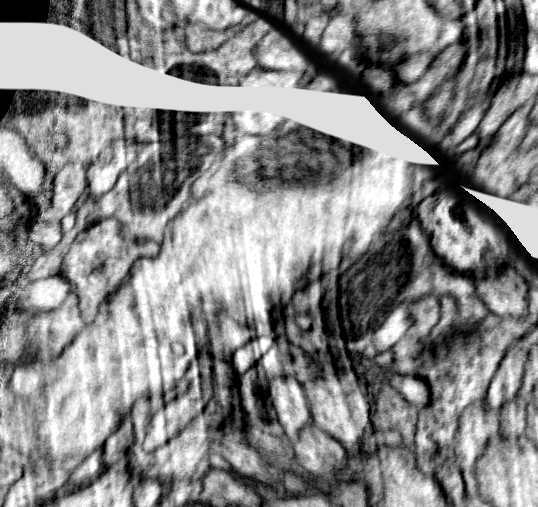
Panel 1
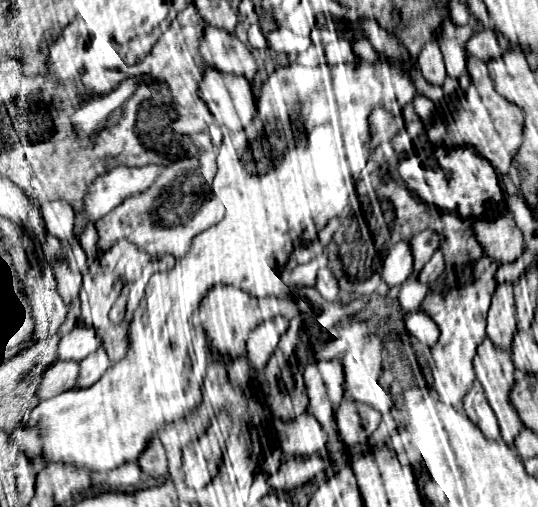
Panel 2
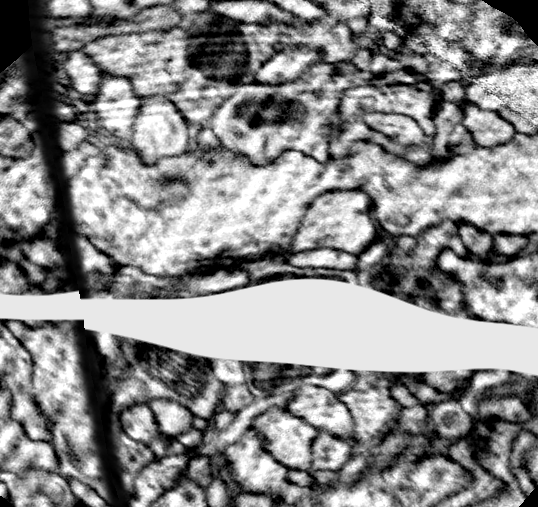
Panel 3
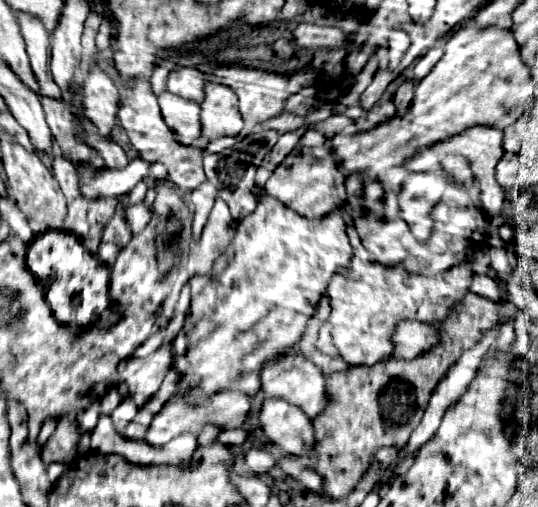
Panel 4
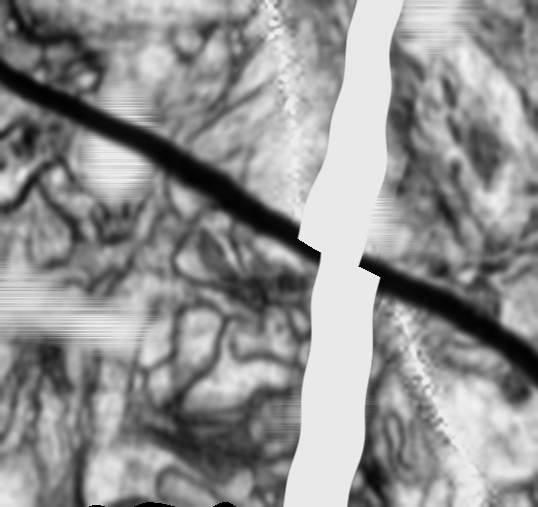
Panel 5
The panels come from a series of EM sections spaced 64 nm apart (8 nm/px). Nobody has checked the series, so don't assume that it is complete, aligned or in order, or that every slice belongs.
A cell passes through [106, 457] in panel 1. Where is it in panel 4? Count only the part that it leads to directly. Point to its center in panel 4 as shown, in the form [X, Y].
[402, 99]

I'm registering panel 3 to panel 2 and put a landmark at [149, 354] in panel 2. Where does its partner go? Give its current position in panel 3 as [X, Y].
[416, 179]

